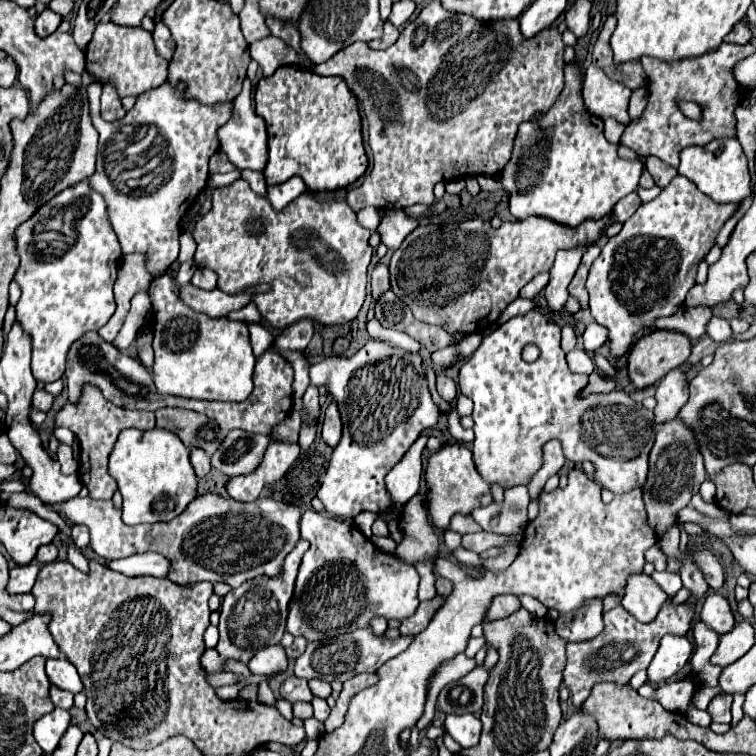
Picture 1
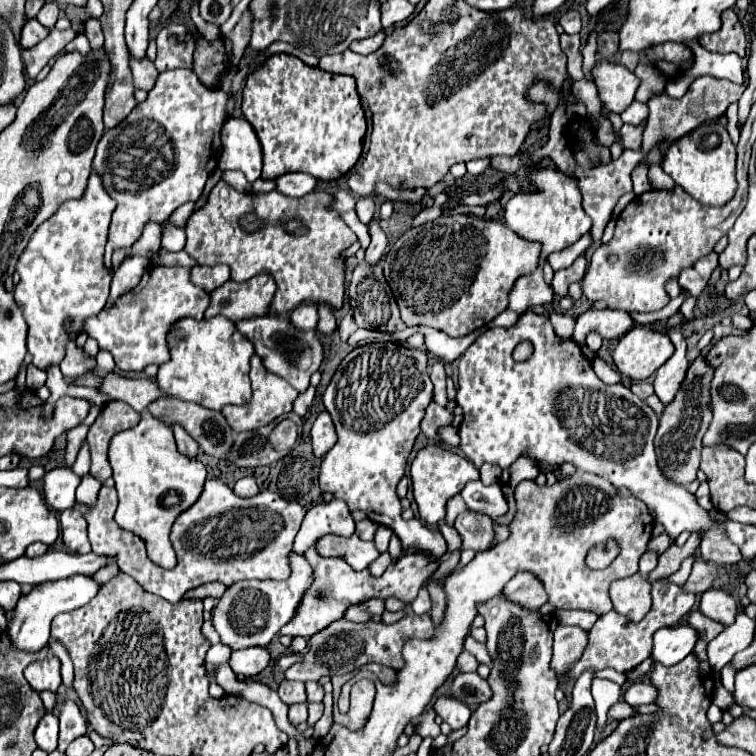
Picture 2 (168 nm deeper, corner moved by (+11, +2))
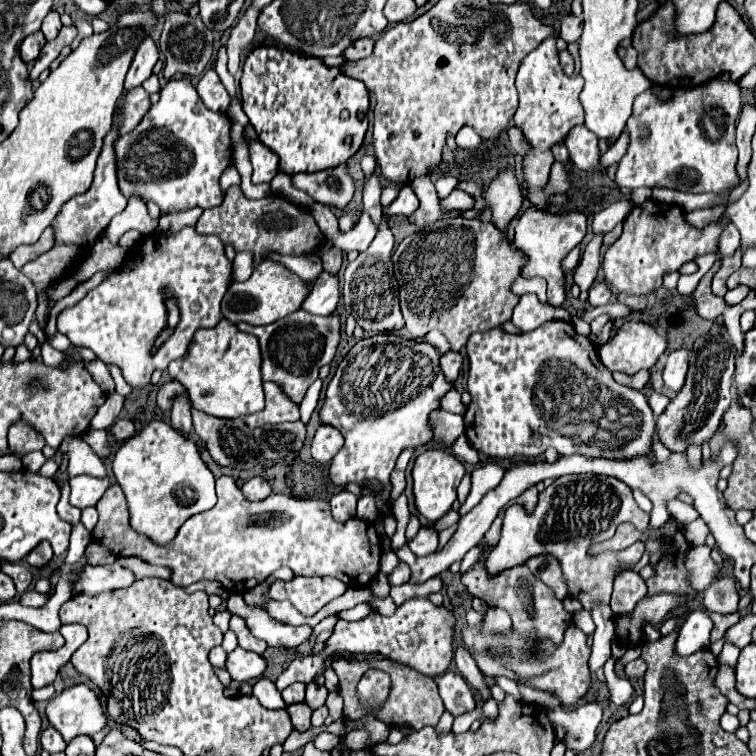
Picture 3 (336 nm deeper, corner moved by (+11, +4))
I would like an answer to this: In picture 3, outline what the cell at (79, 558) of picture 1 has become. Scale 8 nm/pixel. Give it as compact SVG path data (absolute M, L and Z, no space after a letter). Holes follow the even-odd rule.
M118 557L116 561L124 568L132 571L137 580L144 577L158 577L169 580L171 576L170 568L163 566L153 566L135 557Z

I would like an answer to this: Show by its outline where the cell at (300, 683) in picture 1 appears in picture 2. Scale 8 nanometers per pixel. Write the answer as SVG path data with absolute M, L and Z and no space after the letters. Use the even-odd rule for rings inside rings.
M283 680L279 684L279 696L285 704L297 704L297 702L307 702L305 696L305 684L301 682L291 682L291 680Z

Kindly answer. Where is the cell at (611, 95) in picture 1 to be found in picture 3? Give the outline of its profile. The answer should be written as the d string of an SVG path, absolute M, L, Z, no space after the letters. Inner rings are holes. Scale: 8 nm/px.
M711 80L705 88L685 88L673 90L673 98L663 102L657 100L651 90L639 94L633 102L633 114L627 120L631 144L627 154L621 158L615 172L617 186L667 186L681 192L713 192L725 194L729 188L735 188L741 180L737 174L737 146L735 146L735 124L741 110L741 94L737 82L719 82Z

